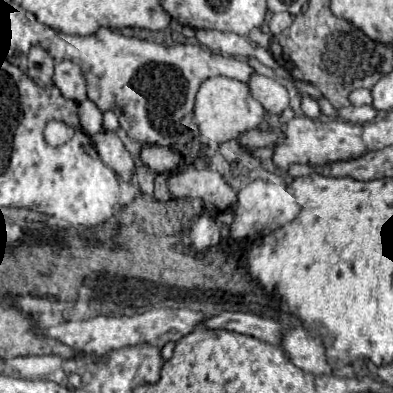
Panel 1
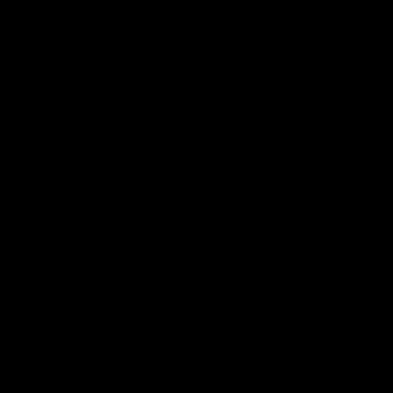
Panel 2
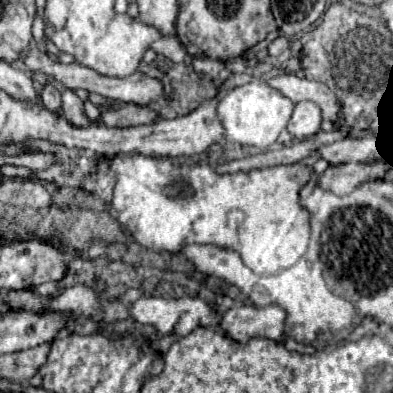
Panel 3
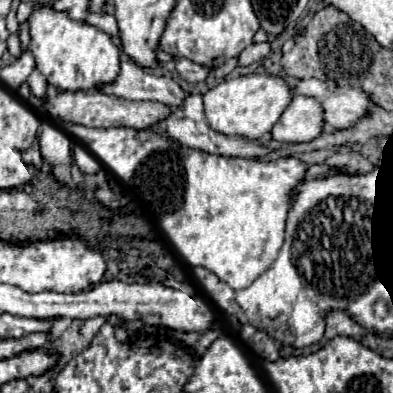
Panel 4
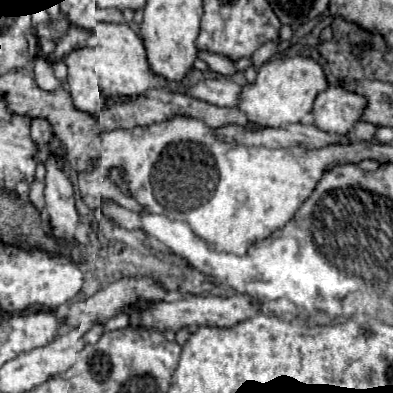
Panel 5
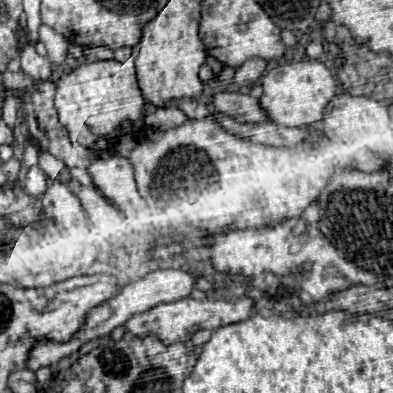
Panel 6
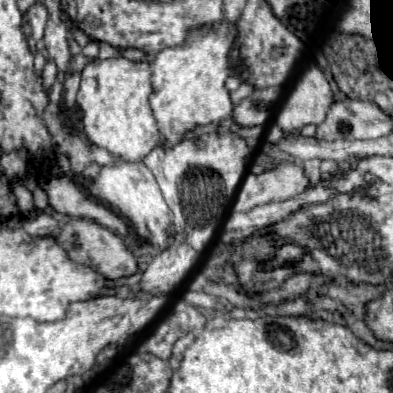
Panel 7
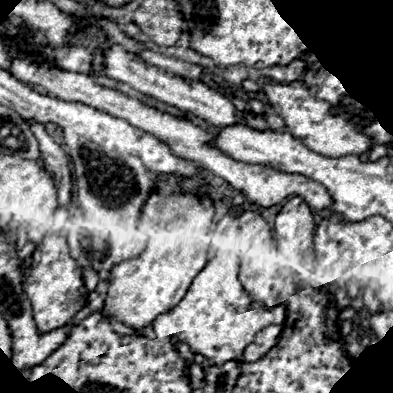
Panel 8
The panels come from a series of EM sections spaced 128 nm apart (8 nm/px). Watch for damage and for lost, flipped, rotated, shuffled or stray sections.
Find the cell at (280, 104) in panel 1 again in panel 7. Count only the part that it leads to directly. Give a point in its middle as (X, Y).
(363, 120)

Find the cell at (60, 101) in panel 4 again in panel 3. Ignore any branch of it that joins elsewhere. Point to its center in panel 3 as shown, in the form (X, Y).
(128, 115)

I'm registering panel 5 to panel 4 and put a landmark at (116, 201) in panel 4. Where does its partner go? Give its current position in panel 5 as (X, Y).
(114, 212)

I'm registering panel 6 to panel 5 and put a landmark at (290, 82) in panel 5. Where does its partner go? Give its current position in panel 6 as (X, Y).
(287, 86)

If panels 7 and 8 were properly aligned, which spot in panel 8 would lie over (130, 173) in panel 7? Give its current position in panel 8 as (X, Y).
(238, 271)

